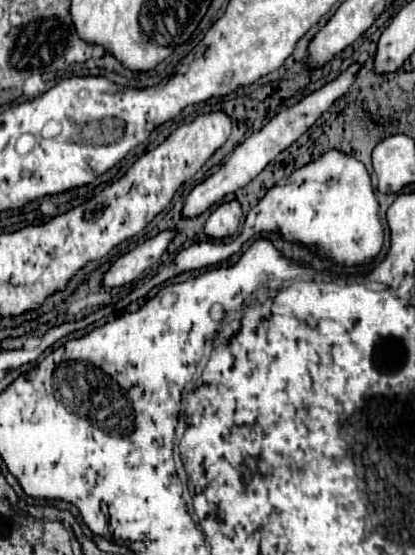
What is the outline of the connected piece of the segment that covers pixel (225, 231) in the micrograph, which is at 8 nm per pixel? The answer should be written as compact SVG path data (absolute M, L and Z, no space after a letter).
M237 200L223 202L205 222L205 234L211 238L225 238L235 234L241 220L241 204Z

